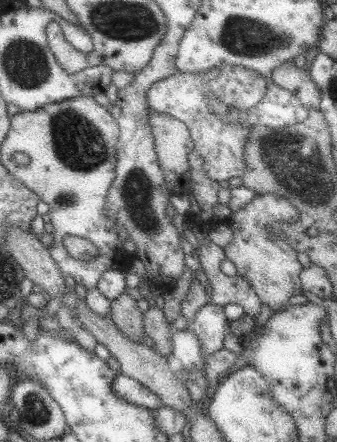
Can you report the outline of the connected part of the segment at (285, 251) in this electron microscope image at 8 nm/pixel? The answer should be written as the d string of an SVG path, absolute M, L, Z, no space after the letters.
M255 194L250 203L229 215L228 226L232 230L233 240L223 248L225 259L234 265L237 276L252 286L259 301L274 312L283 311L288 307L288 298L303 290L299 280L303 268L297 261L297 252L282 239L274 238L267 228L276 221L293 224L299 215L298 209L290 205L290 201L276 194Z

